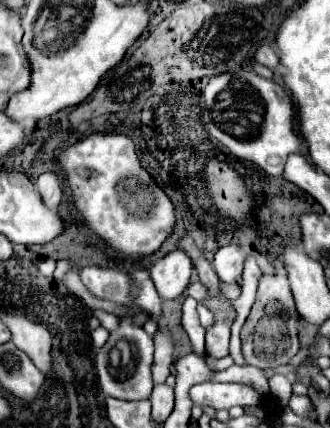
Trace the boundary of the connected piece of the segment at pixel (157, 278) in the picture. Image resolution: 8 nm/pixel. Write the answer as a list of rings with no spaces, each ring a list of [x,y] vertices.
[[[174,250],[164,258],[156,260],[150,268],[150,278],[164,300],[176,300],[182,296],[190,282],[192,260],[182,250]]]

